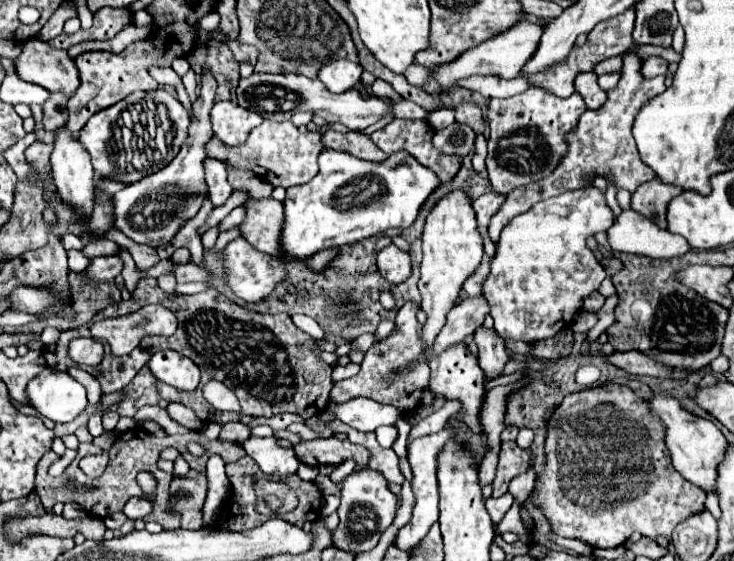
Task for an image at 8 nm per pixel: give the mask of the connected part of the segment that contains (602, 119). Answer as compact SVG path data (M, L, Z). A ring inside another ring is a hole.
M626 54L620 84L608 92L608 100L604 106L600 106L598 110L586 110L582 114L578 128L574 130L574 136L570 136L570 152L564 156L562 164L546 180L538 180L538 184L528 184L526 188L516 188L514 192L506 196L506 204L500 208L500 212L496 212L496 216L490 220L490 226L488 226L488 234L492 242L498 240L502 228L514 216L528 212L536 202L548 200L552 196L558 196L570 190L588 188L592 184L588 178L604 176L612 180L616 188L624 188L628 192L634 192L640 184L656 178L656 172L652 172L652 168L640 160L640 154L638 154L638 148L632 136L632 126L634 126L634 118L640 112L640 108L648 100L664 92L666 86L664 86L664 76L654 78L654 80L642 78L640 66L642 62L636 56Z

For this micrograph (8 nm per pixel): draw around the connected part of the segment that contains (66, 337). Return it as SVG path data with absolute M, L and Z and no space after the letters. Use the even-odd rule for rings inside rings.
M82 328L66 330L66 332L60 334L60 338L58 338L56 344L46 346L46 348L42 350L42 354L44 354L44 358L46 358L46 364L52 366L52 368L56 368L56 370L66 370L68 366L78 366L78 364L70 360L70 356L68 356L68 344L70 344L72 338L78 338L78 336L82 336Z

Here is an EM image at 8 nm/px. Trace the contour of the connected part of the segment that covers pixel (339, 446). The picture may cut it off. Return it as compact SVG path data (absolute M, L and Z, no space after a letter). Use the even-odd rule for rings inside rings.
M316 438L316 440L302 440L294 446L296 456L310 466L320 464L340 464L348 458L358 462L356 468L364 468L368 464L368 450L364 446L356 446L350 440L338 438Z

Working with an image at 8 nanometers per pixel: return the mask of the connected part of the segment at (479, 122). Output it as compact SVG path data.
M462 102L456 106L456 120L468 124L476 134L484 132L484 116L482 110L472 102Z

